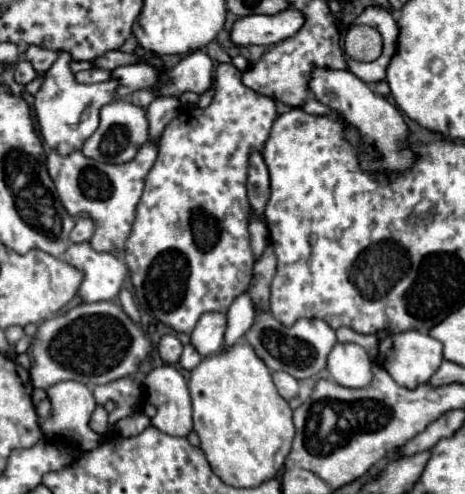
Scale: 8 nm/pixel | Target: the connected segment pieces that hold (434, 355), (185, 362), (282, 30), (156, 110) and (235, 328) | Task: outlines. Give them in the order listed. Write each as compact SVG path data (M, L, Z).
M402 331L398 335L388 335L380 341L380 363L390 373L390 377L406 389L416 389L418 385L428 383L434 371L442 363L442 343L428 333L420 331Z
M190 343L184 345L184 353L182 353L182 357L180 357L180 365L182 365L184 369L192 371L200 361L202 361L202 357L198 355L198 351L194 351L194 347L192 347Z
M284 9L276 15L244 15L238 17L230 31L230 41L236 45L274 45L292 37L304 23L302 13Z
M156 97L150 107L146 109L146 117L148 117L148 137L150 141L158 141L164 127L178 115L180 109L180 101L174 97Z
M244 291L234 299L234 303L228 309L228 329L226 329L222 349L230 349L234 343L238 343L244 337L244 333L250 329L252 321L254 321L252 299L250 299L250 293Z

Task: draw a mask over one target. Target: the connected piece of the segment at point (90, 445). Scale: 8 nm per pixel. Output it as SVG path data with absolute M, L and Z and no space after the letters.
M60 381L60 383L56 383L56 385L52 385L48 389L48 397L52 401L52 417L46 419L44 425L42 425L42 431L44 431L44 435L48 439L66 437L72 443L80 445L82 451L92 451L94 447L100 447L102 437L88 427L90 415L96 409L96 401L92 397L92 391L84 383L78 383L78 381Z

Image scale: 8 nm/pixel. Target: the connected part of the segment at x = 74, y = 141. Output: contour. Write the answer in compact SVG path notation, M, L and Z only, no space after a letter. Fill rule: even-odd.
M62 51L56 63L44 73L44 81L38 93L34 95L34 111L40 135L44 143L52 151L58 151L60 155L70 155L70 151L78 151L84 145L84 141L98 129L100 109L116 99L116 89L118 89L118 79L108 79L104 83L94 83L94 85L78 83L70 69L70 63L72 63L70 53ZM86 105L92 105L92 111L86 119L82 119L82 111Z

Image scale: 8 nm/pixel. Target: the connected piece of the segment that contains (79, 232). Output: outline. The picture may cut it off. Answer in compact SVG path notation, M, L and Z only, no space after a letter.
M80 217L76 221L76 227L70 233L70 241L72 243L82 243L82 241L88 241L92 235L94 235L94 221L88 219L88 217Z

